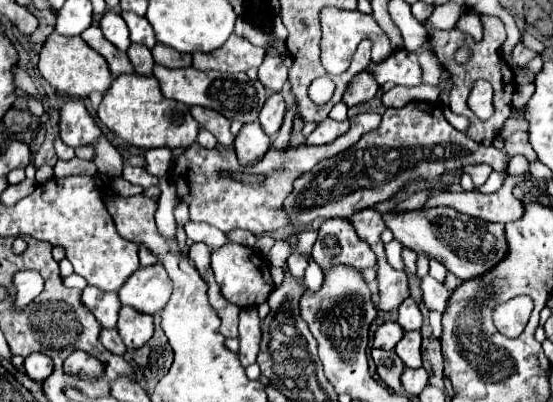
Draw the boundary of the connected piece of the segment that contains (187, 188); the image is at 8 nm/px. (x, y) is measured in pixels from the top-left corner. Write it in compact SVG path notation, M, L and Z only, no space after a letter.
M361 113L361 115L349 117L349 123L351 123L351 127L345 135L341 135L333 143L327 143L321 147L301 145L297 149L291 147L287 151L269 149L259 163L251 165L251 175L265 175L265 181L257 187L241 183L233 177L219 177L219 171L239 171L239 167L237 167L239 163L237 163L233 147L217 145L215 149L205 149L199 143L193 143L175 159L173 169L171 169L171 177L177 185L179 201L189 205L193 223L209 223L209 225L221 229L223 233L227 233L231 229L247 229L253 235L263 235L263 233L273 233L281 227L287 227L289 215L283 211L283 201L293 191L291 187L293 187L295 177L313 169L313 165L317 165L321 159L333 157L333 155L349 149L351 145L355 145L361 139L361 135L377 129L377 125L381 123L381 115Z

